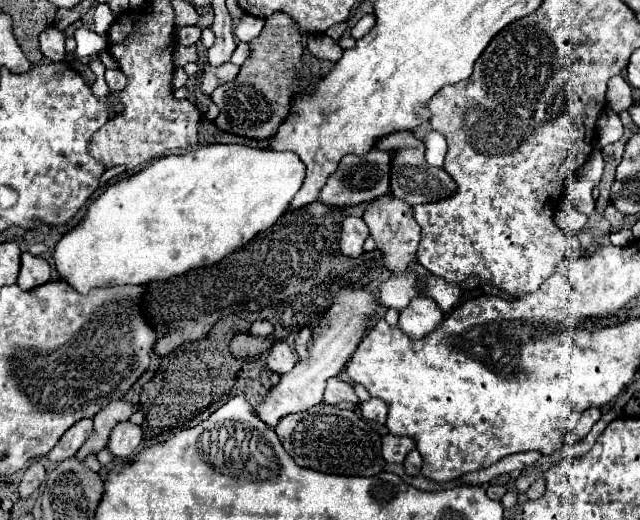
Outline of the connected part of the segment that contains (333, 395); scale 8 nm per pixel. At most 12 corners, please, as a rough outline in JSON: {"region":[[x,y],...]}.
{"region":[[327,380],[322,402],[357,404],[353,386]]}

